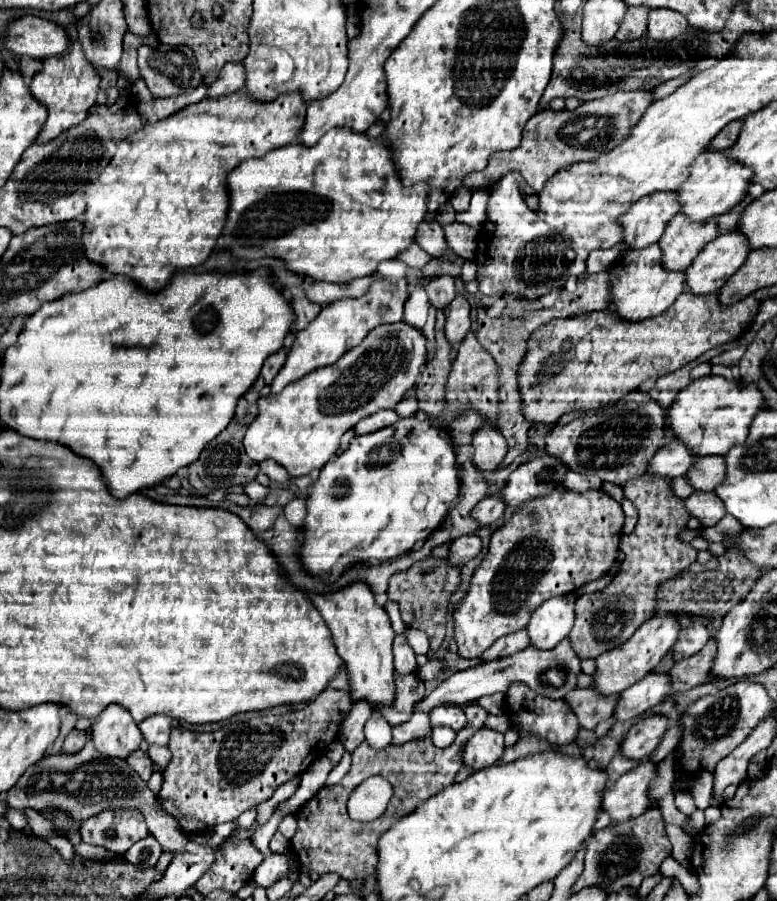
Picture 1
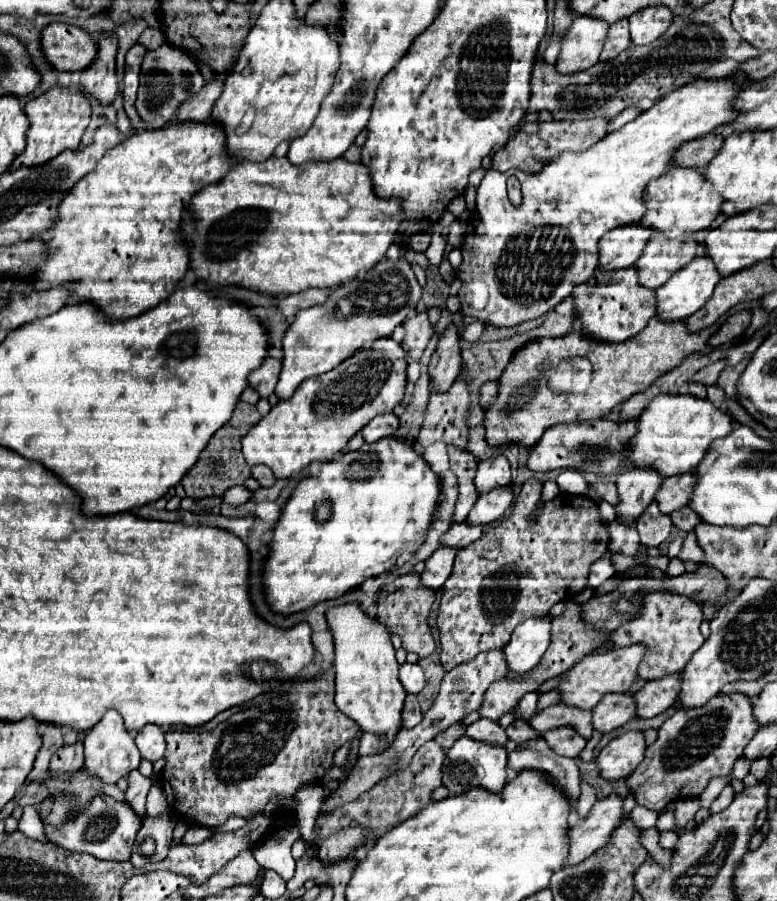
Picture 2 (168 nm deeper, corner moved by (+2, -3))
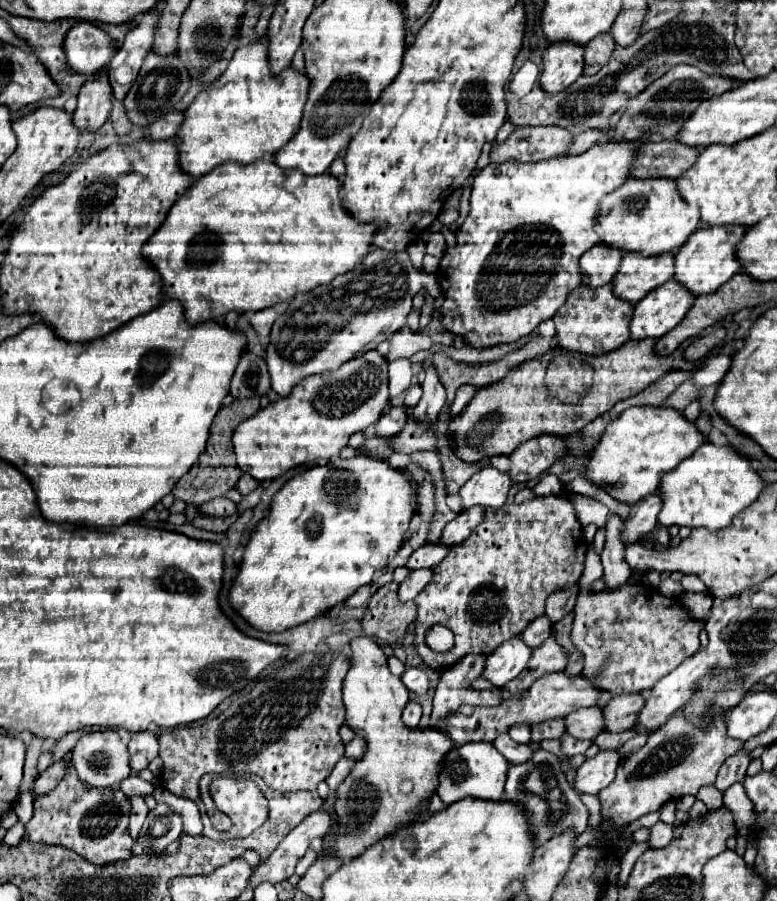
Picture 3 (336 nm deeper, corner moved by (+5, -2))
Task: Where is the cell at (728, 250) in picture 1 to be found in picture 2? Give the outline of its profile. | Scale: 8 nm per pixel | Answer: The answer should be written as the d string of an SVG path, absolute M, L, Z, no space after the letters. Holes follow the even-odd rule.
M694 257L684 269L676 271L666 285L662 285L660 289L656 289L656 297L658 297L658 311L656 315L664 321L676 321L676 319L688 319L692 313L696 313L714 293L714 287L720 281L720 271L716 269L716 265L712 265L710 257Z

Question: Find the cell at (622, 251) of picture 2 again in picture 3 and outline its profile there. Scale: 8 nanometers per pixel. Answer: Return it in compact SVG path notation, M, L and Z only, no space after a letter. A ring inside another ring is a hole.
M593 246L585 256L581 256L581 284L599 288L609 284L621 264L623 252L607 248L607 246Z

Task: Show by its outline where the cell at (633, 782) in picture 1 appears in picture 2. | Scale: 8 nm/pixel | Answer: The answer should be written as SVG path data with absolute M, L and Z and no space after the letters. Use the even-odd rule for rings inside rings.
M612 793L604 799L598 799L590 809L584 821L574 821L570 827L570 853L566 865L576 865L608 843L612 831L620 825L624 815L624 799L618 793Z

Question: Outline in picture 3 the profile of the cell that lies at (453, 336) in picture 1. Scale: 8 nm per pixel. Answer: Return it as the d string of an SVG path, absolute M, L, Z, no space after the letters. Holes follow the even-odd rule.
M433 366L425 368L425 378L421 382L421 388L423 396L419 404L413 408L413 418L421 420L421 424L433 424L433 420L439 418L439 412L445 406L445 388L441 386Z

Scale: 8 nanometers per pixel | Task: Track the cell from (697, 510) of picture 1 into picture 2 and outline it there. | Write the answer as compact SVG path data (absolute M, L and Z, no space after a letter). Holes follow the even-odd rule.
M684 507L684 509L676 509L676 513L668 515L672 519L672 523L682 529L682 531L694 531L696 525L702 523L700 515L692 509L692 507Z

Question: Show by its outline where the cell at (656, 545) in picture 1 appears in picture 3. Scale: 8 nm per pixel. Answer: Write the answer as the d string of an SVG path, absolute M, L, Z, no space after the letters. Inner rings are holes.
M549 636L537 650L533 650L533 660L529 660L529 668L517 676L517 680L511 680L505 688L509 694L521 694L525 692L537 678L549 672L559 672L567 664L567 654L561 650L561 646L555 642L553 636Z

